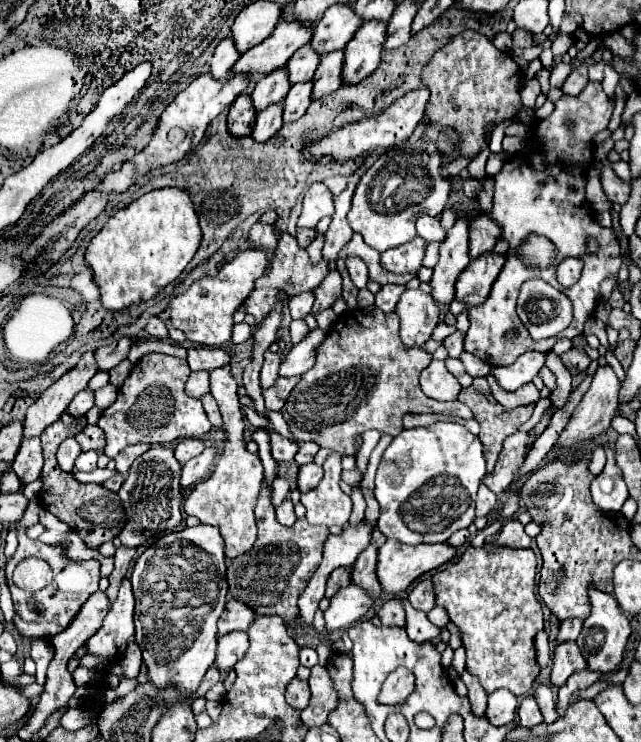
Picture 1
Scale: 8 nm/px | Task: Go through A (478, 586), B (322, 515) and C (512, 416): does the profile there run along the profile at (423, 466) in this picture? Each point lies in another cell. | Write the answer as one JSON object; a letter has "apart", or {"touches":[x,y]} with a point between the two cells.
{"A":"apart","B":"apart","C":{"touches":[483,453]}}

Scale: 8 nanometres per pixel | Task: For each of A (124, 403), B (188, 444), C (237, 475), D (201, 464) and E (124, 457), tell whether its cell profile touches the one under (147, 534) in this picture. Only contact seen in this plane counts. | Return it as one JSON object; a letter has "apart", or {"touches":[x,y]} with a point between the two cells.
{"A":{"touches":[161,444]},"B":{"touches":[174,456]},"C":{"touches":[183,500]},"D":{"touches":[179,480]},"E":{"touches":[136,458]}}

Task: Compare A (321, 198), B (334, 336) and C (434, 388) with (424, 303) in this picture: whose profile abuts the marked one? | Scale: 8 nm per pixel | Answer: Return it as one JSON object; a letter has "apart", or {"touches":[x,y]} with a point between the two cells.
{"A":"apart","B":{"touches":[400,336]},"C":"apart"}

